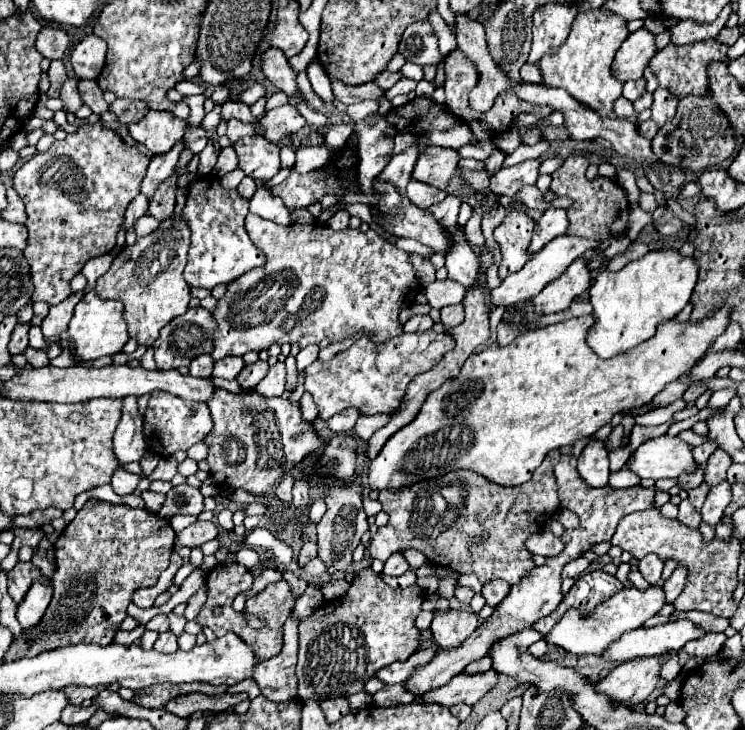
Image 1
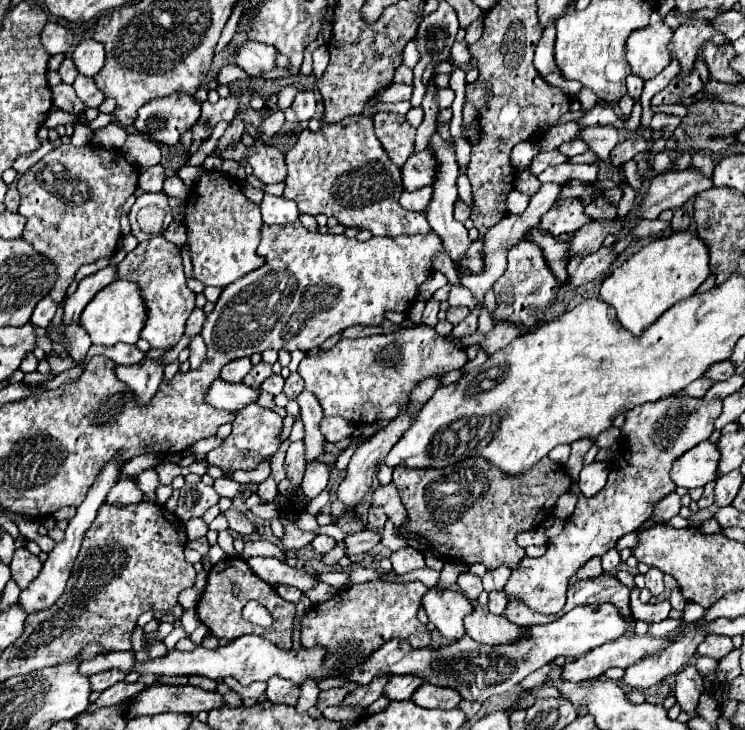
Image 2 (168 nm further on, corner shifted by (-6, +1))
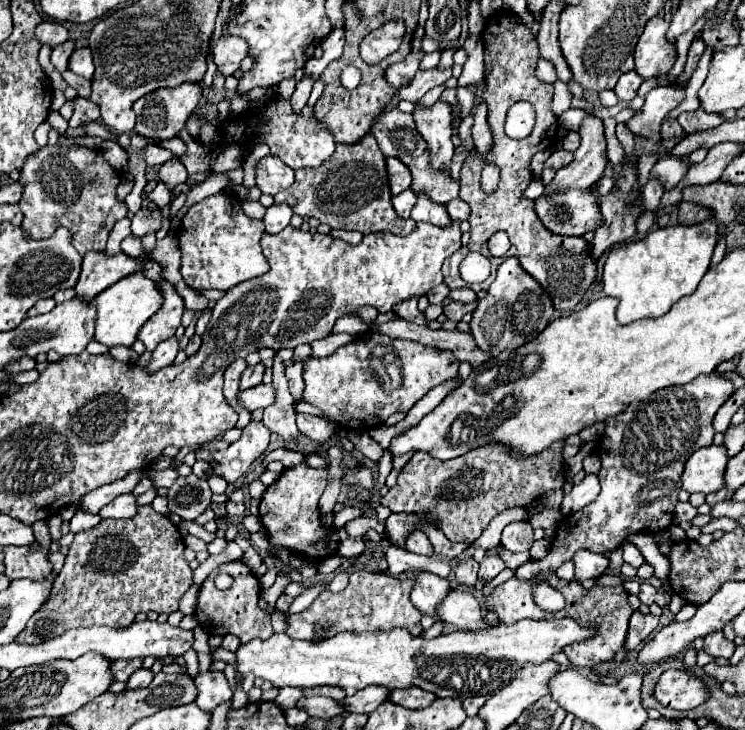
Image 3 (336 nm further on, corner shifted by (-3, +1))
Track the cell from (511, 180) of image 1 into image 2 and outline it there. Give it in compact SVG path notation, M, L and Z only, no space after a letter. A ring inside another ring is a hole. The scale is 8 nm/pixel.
M552 150L552 152L540 152L534 160L532 160L532 164L530 164L530 172L532 174L540 174L540 172L544 172L548 166L554 166L554 164L564 164L568 158L564 156L564 154L560 154L558 150Z

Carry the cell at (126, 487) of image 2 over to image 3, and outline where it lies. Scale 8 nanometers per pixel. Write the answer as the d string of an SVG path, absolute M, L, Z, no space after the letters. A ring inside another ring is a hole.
M121 494L115 500L111 500L107 506L99 510L101 518L131 518L137 512L137 502L133 494Z

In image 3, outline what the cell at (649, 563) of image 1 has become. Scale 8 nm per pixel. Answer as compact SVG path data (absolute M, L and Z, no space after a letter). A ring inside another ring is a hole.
M641 582L641 592L639 592L639 600L647 606L651 606L655 602L655 596L657 596L657 590L653 584L649 582Z

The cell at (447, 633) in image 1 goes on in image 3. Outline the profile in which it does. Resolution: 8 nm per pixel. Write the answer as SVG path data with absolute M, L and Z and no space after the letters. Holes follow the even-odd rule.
M423 572L423 574L417 574L417 582L411 590L411 602L419 612L433 616L437 622L443 622L437 614L437 606L445 600L449 592L451 592L449 580L439 578L431 572Z

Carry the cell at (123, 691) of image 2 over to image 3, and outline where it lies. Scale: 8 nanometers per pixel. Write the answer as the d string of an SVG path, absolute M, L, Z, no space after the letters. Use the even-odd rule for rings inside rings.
M137 670L131 674L131 678L127 680L127 690L137 690L137 688L145 688L149 682L153 680L153 672L151 670Z

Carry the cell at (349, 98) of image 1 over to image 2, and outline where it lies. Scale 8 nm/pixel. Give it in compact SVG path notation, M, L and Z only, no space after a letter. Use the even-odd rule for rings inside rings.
M392 84L386 90L382 90L374 100L376 102L398 102L398 100L410 100L412 98L412 84Z

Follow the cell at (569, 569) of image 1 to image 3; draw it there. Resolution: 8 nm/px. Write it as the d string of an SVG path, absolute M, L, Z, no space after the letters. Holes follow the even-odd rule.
M589 550L577 552L573 562L575 562L575 580L577 582L583 582L587 578L597 578L609 566L609 558L605 554L593 554Z

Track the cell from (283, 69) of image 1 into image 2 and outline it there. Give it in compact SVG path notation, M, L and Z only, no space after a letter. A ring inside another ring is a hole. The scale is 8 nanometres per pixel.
M244 42L236 46L234 50L234 62L238 68L242 68L248 76L258 76L264 70L274 68L276 48L260 42Z

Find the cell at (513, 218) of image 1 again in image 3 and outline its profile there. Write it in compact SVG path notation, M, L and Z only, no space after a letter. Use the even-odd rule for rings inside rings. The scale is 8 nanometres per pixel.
M507 258L497 268L497 278L487 290L489 294L477 302L473 312L473 320L469 322L471 334L477 340L479 348L489 348L493 356L503 350L515 350L519 344L533 340L553 318L553 302L551 296L543 290L543 286L521 268L519 260Z

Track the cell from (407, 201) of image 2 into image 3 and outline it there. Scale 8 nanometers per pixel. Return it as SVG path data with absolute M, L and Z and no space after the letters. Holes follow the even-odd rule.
M405 190L399 196L393 196L393 208L401 218L409 218L413 204L415 204L415 192L413 190Z

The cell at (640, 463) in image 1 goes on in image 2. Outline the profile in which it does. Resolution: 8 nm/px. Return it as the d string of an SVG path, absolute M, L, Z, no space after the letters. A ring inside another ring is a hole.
M702 442L684 456L680 456L672 466L672 482L684 488L704 488L708 482L716 480L720 450L712 442Z

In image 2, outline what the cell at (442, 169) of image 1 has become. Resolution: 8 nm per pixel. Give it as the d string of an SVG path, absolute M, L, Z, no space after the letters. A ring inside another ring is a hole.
M430 150L412 154L400 170L402 170L402 186L406 192L414 192L418 188L430 186L436 174L434 154Z

